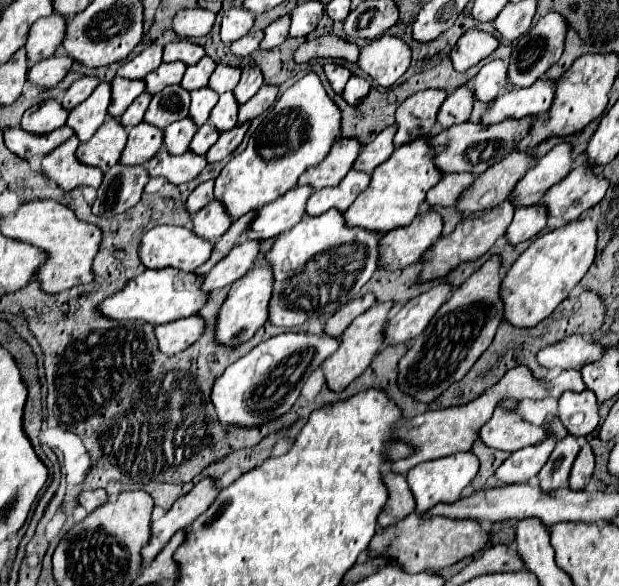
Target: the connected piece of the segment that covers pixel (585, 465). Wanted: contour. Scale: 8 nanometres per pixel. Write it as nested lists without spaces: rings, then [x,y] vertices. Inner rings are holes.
[[[586,443],[584,447],[580,447],[578,451],[578,457],[572,465],[572,471],[570,471],[570,479],[568,479],[568,487],[572,491],[580,491],[588,485],[590,477],[592,477],[592,471],[594,471],[594,453],[590,449],[590,445]]]

